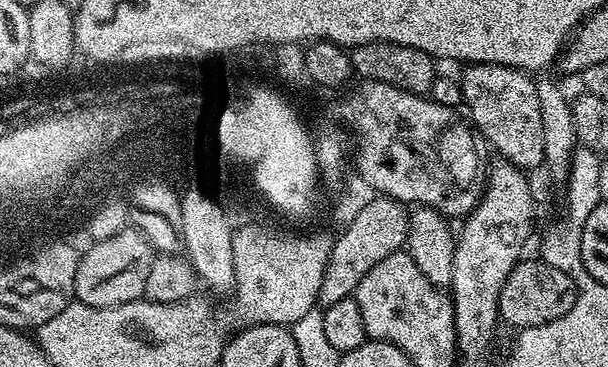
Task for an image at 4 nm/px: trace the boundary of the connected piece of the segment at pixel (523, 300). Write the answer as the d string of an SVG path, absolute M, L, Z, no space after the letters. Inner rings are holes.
M541 258L526 259L519 259L518 265L508 274L502 293L498 295L497 315L501 319L503 316L514 330L544 326L556 318L564 318L564 314L568 314L568 310L572 310L578 301L577 280Z

